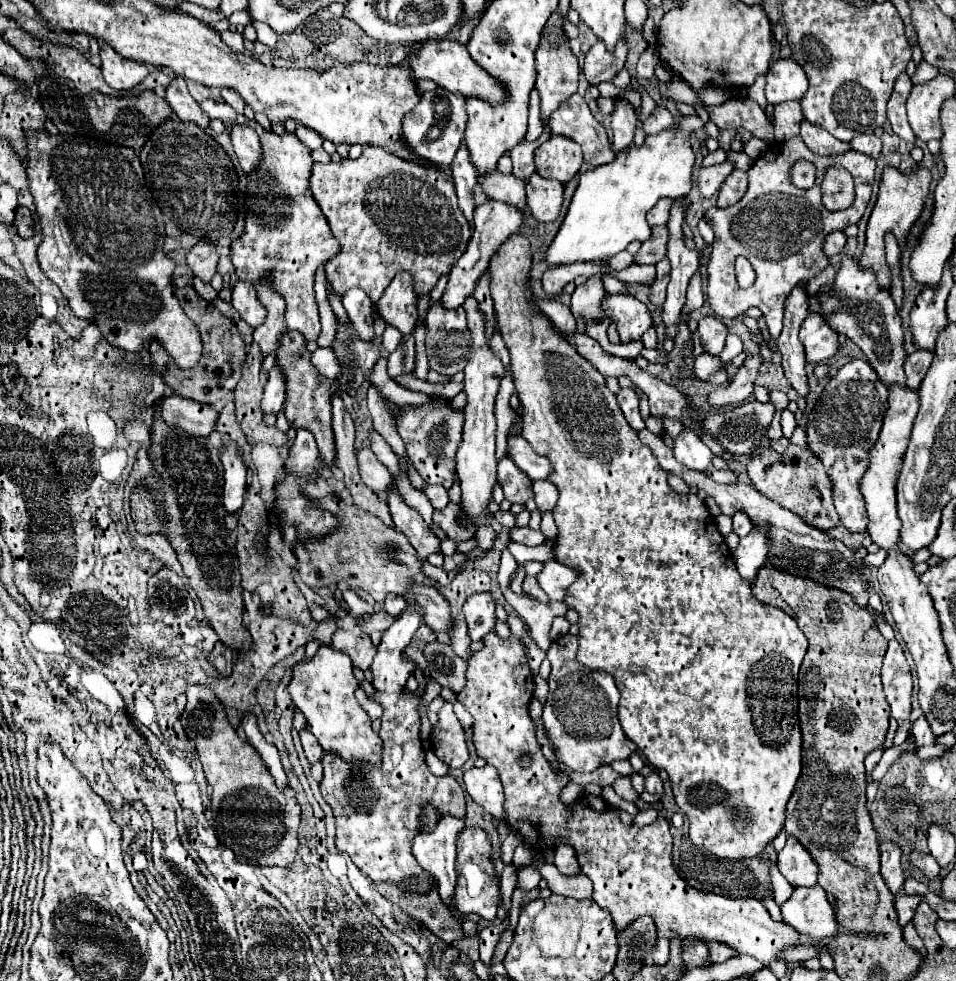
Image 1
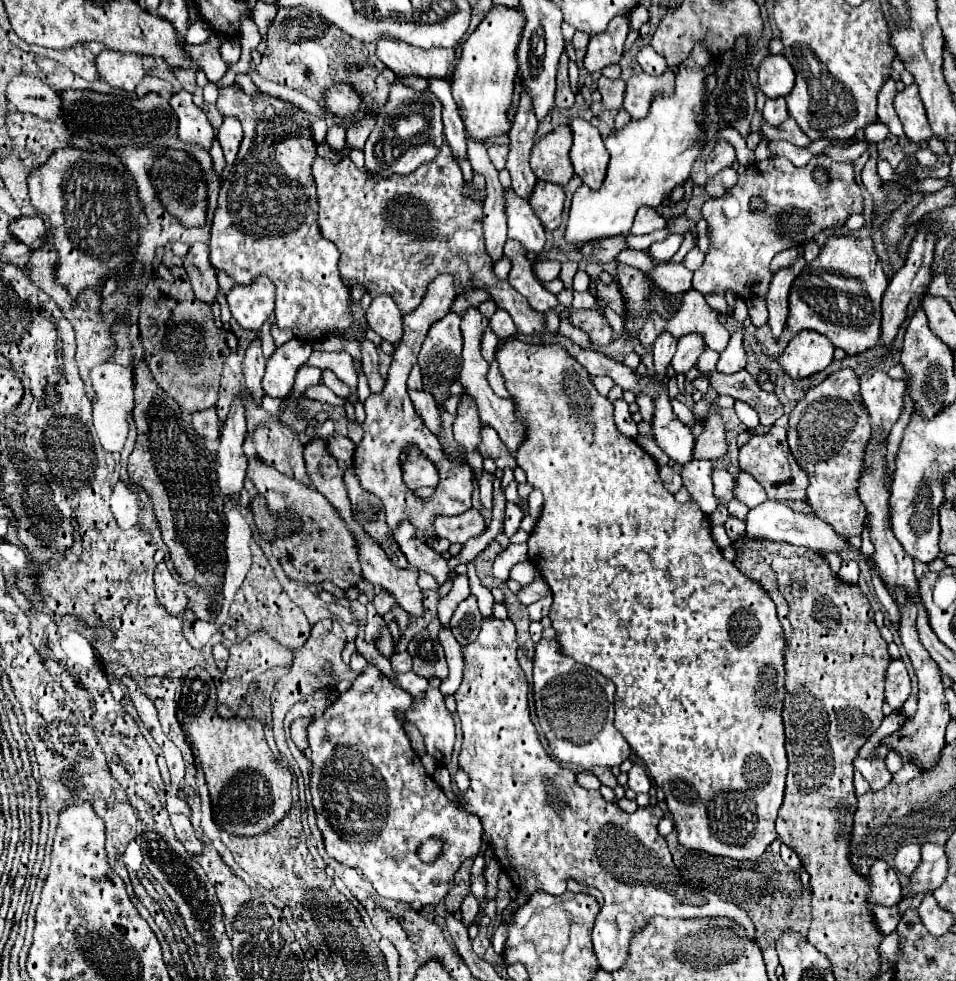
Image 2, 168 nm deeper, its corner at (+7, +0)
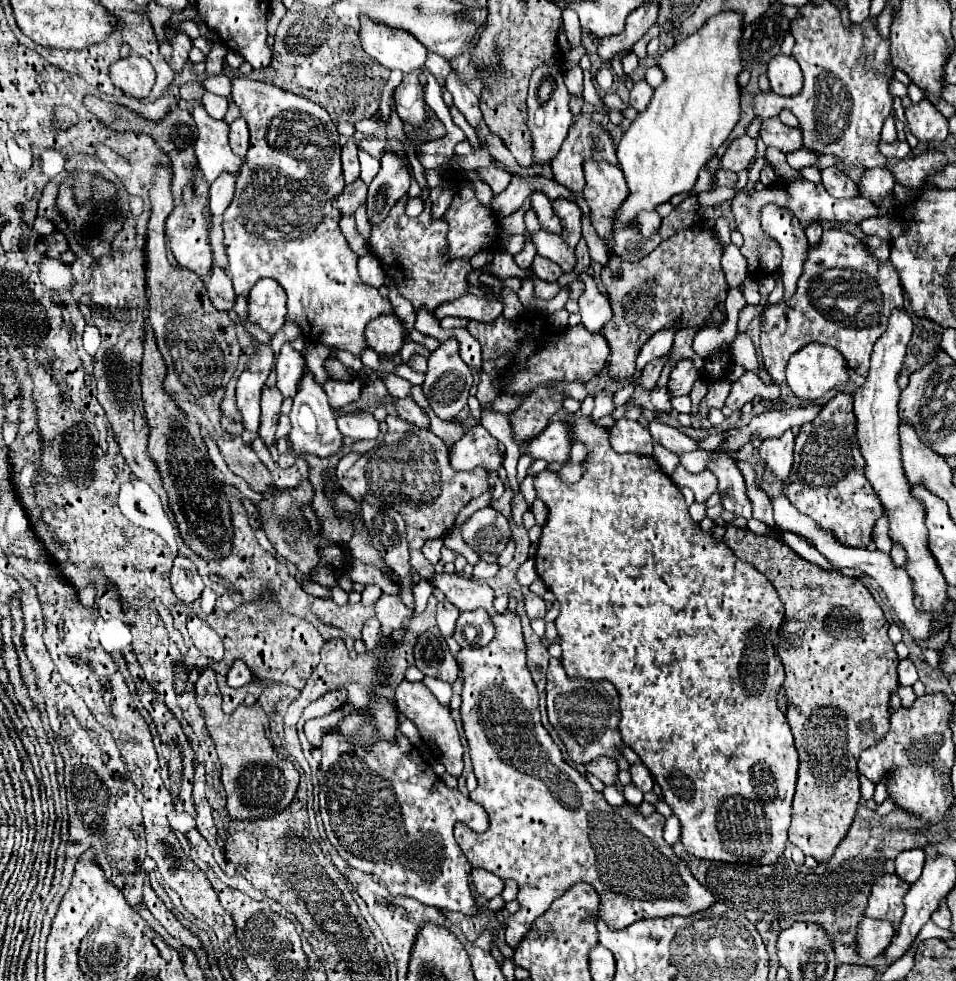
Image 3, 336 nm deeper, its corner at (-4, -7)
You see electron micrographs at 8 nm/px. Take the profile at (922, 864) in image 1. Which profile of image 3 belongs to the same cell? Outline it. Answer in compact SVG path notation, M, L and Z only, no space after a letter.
M907 850L895 858L897 876L909 884L913 884L921 876L923 864L925 864L925 852L923 850Z

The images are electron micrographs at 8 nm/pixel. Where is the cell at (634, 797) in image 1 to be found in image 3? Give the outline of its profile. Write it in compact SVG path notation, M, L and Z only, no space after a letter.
M597 758L591 764L587 764L585 768L589 774L597 776L605 786L613 786L617 780L617 772L619 772L617 762L611 758Z

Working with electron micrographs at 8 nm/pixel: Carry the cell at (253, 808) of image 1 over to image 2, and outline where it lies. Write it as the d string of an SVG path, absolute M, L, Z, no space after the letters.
M202 667L188 671L182 685L180 705L186 713L184 723L190 727L192 741L200 753L198 759L206 775L212 815L216 817L218 827L226 833L256 835L276 825L292 805L292 775L272 755L264 739L262 723L256 717L218 717L214 683L210 673Z

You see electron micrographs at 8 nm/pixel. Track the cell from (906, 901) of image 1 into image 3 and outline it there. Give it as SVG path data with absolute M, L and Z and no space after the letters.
M863 918L859 922L859 932L857 932L857 948L863 958L873 958L879 952L891 944L891 936L895 936L895 928L887 920L873 920L873 918Z

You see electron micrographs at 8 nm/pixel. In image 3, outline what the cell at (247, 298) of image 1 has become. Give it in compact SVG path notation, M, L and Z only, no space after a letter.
M261 278L249 294L249 316L247 320L255 326L261 326L265 332L275 336L285 324L287 312L287 294L277 280Z

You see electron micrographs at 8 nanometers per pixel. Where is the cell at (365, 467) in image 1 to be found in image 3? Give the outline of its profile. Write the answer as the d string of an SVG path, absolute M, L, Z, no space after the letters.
M309 370L305 372L303 380L299 382L299 390L297 390L297 396L293 398L293 410L291 410L289 418L293 424L289 440L291 440L295 454L313 454L319 458L331 458L343 448L343 436L337 430L335 412L331 410L331 406L327 402L327 394L323 392L321 384L317 384L313 380L313 374Z

